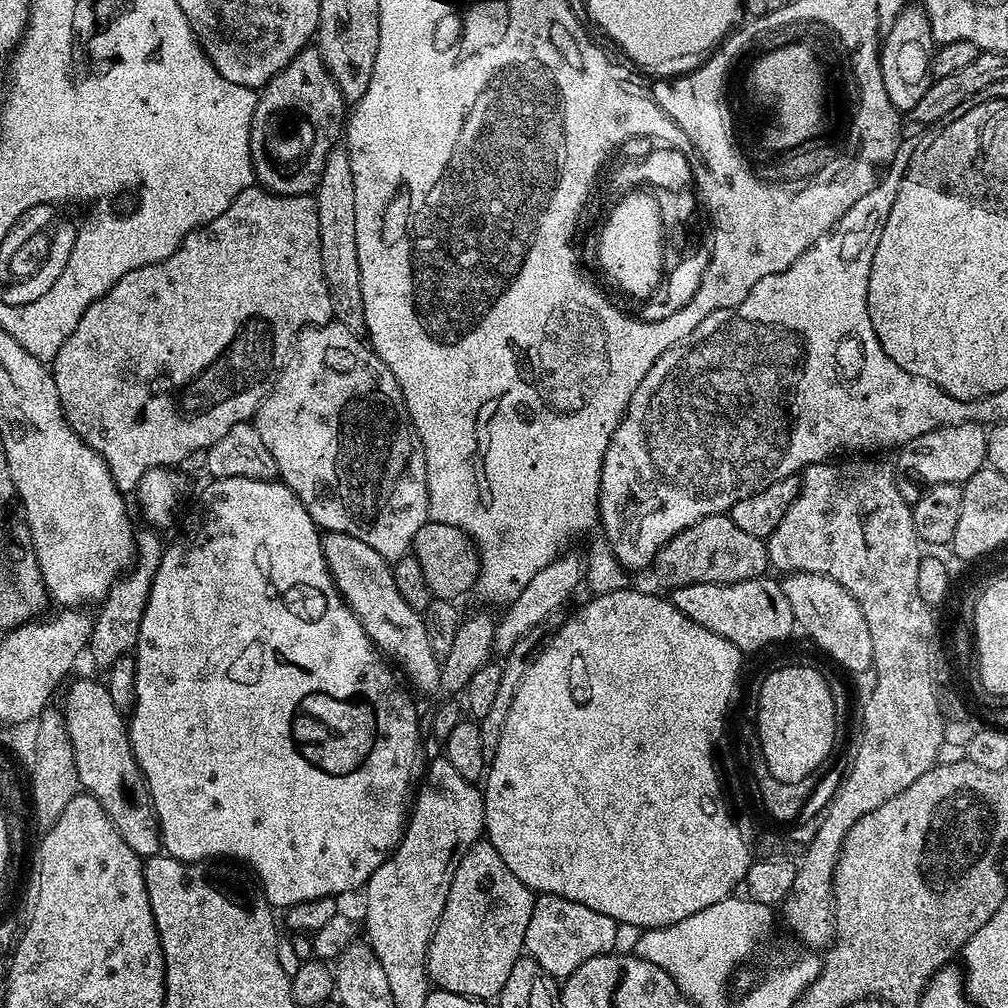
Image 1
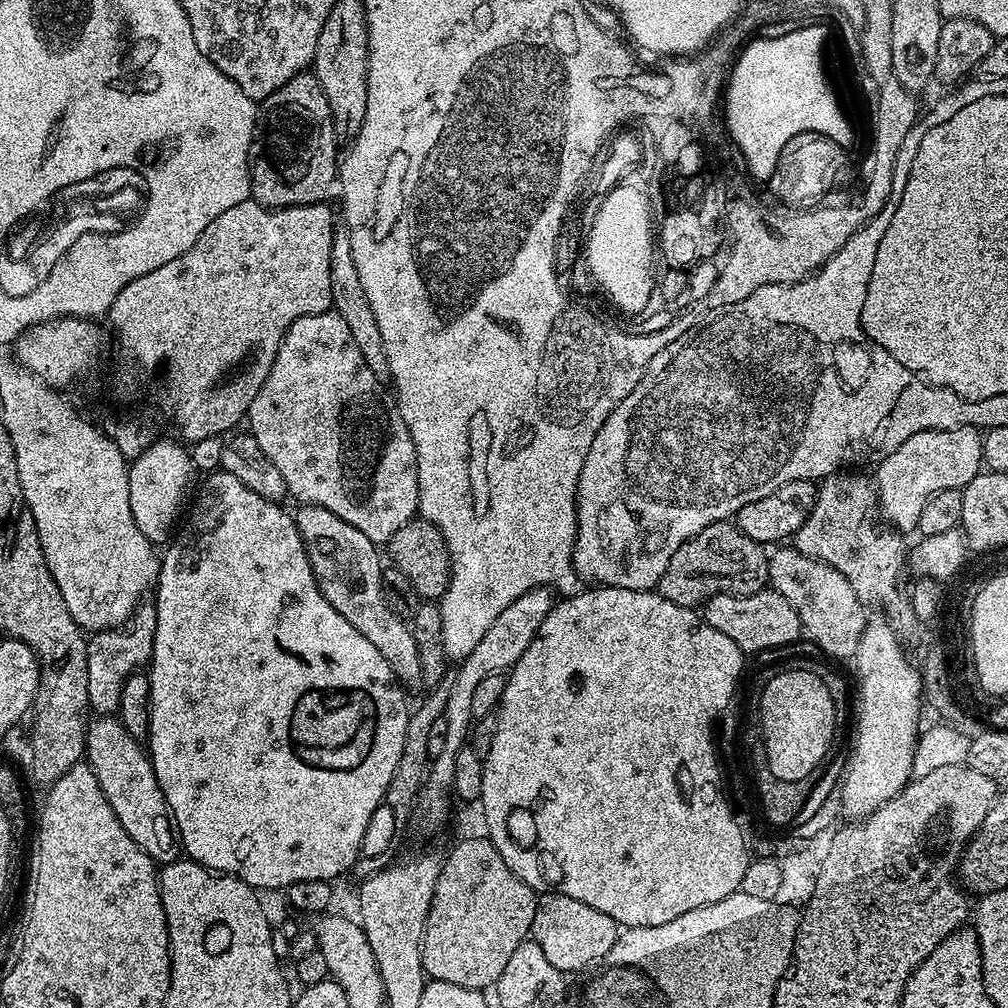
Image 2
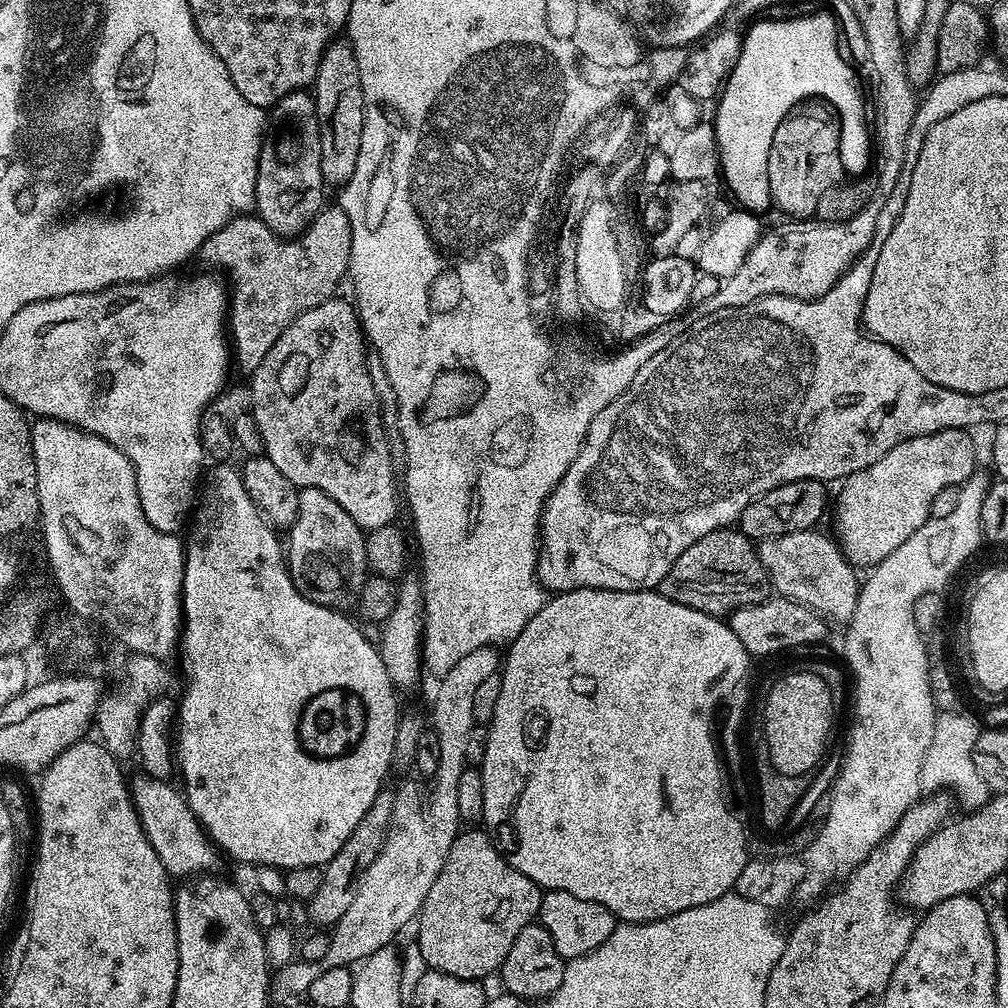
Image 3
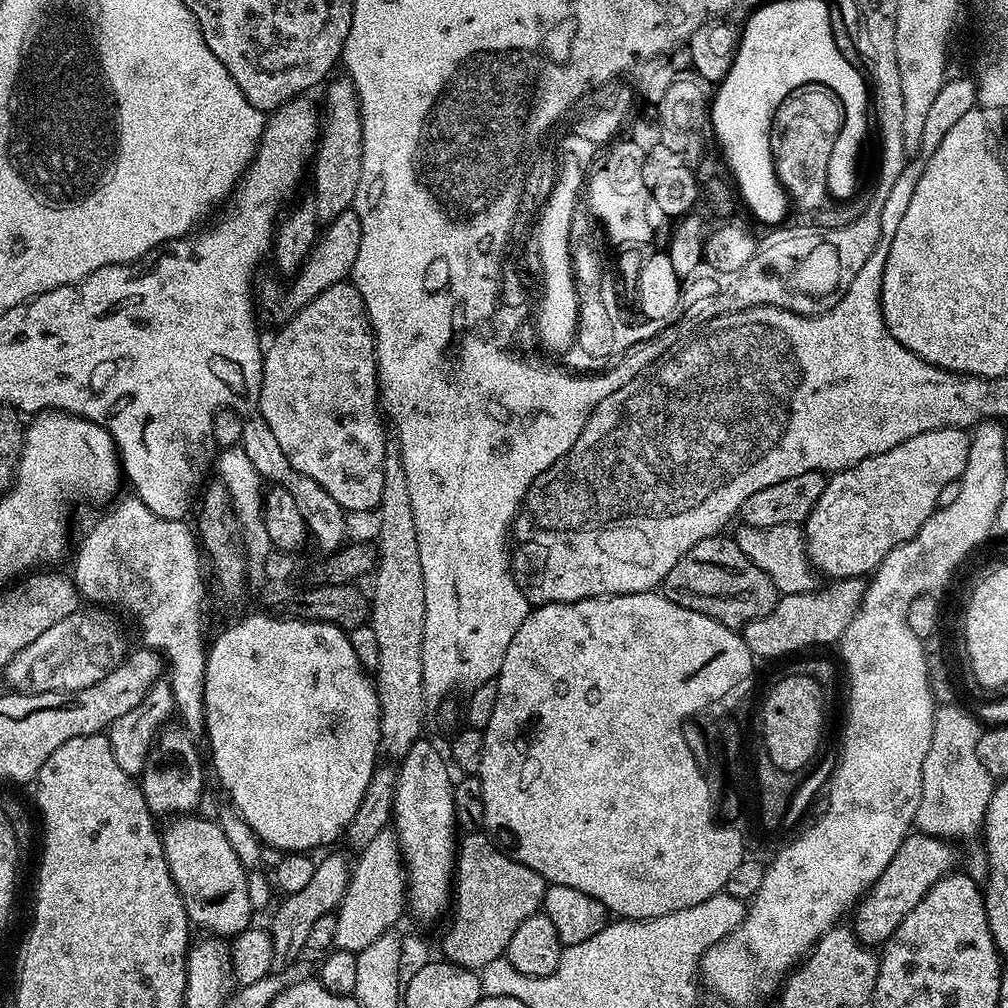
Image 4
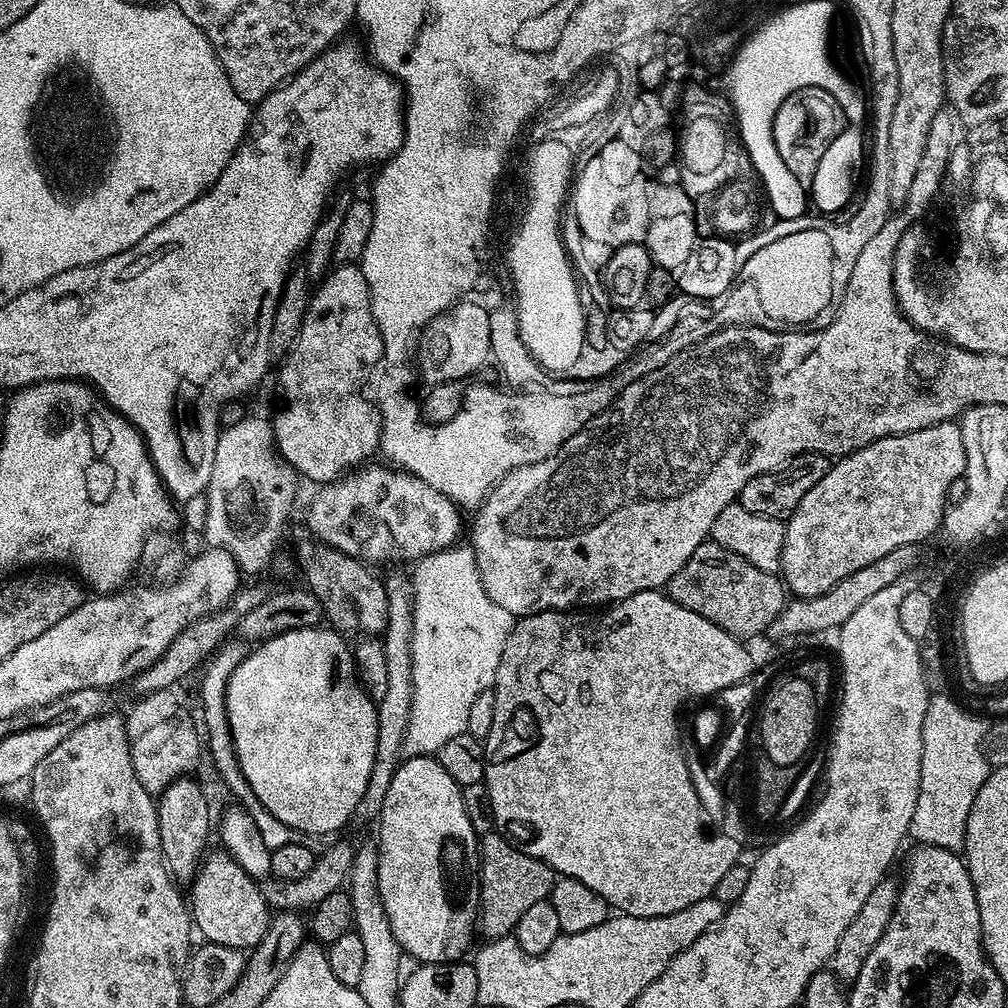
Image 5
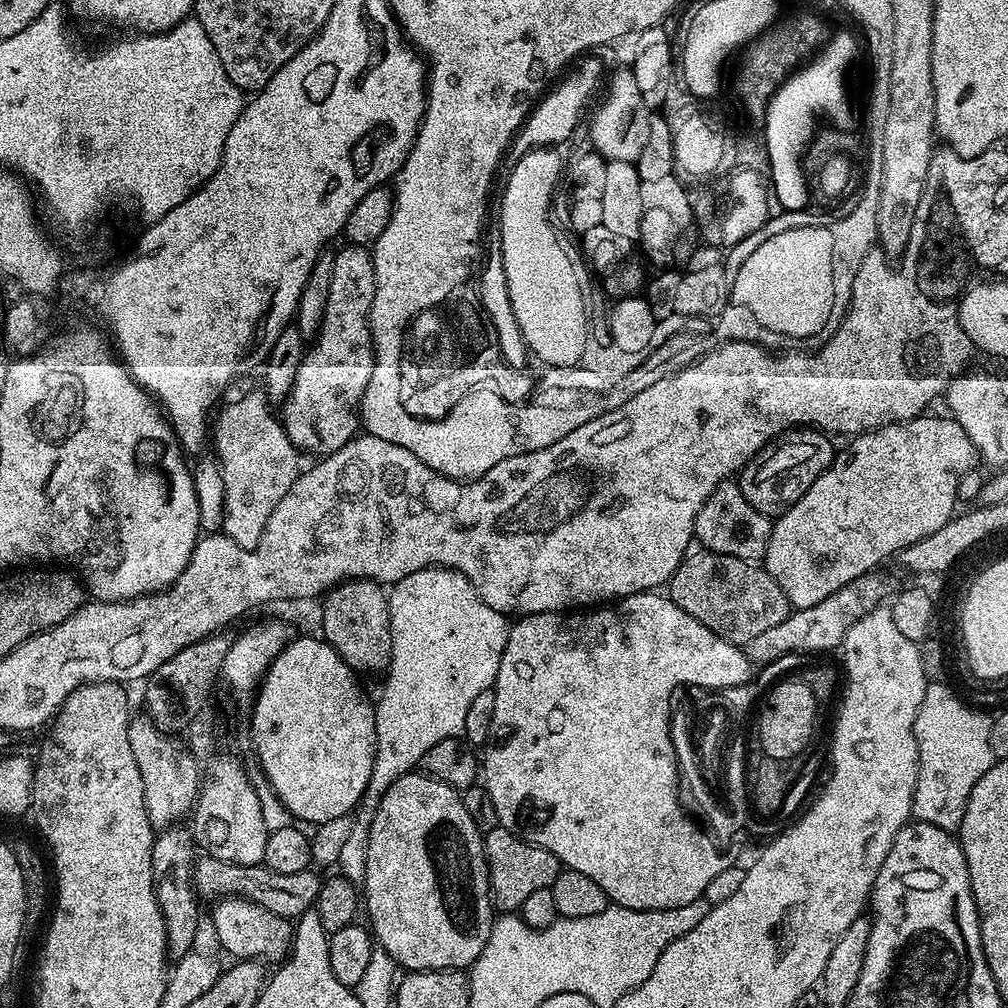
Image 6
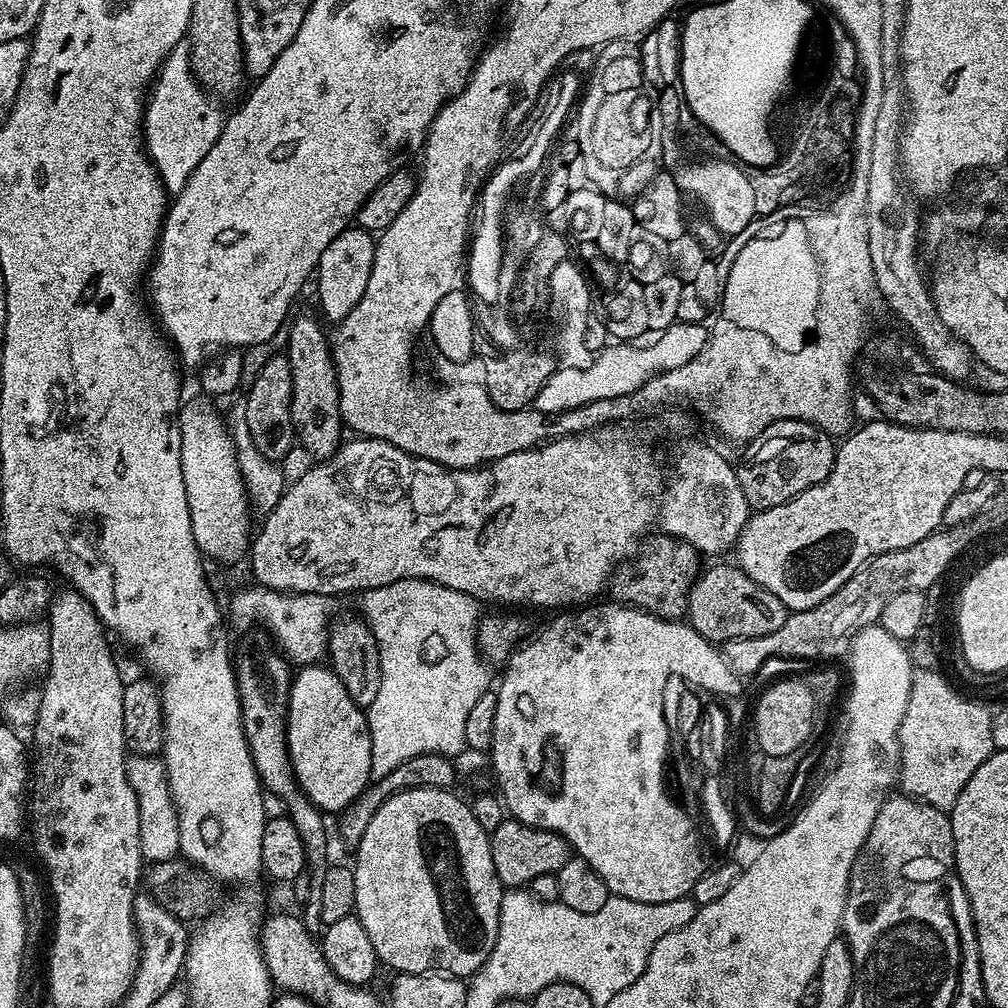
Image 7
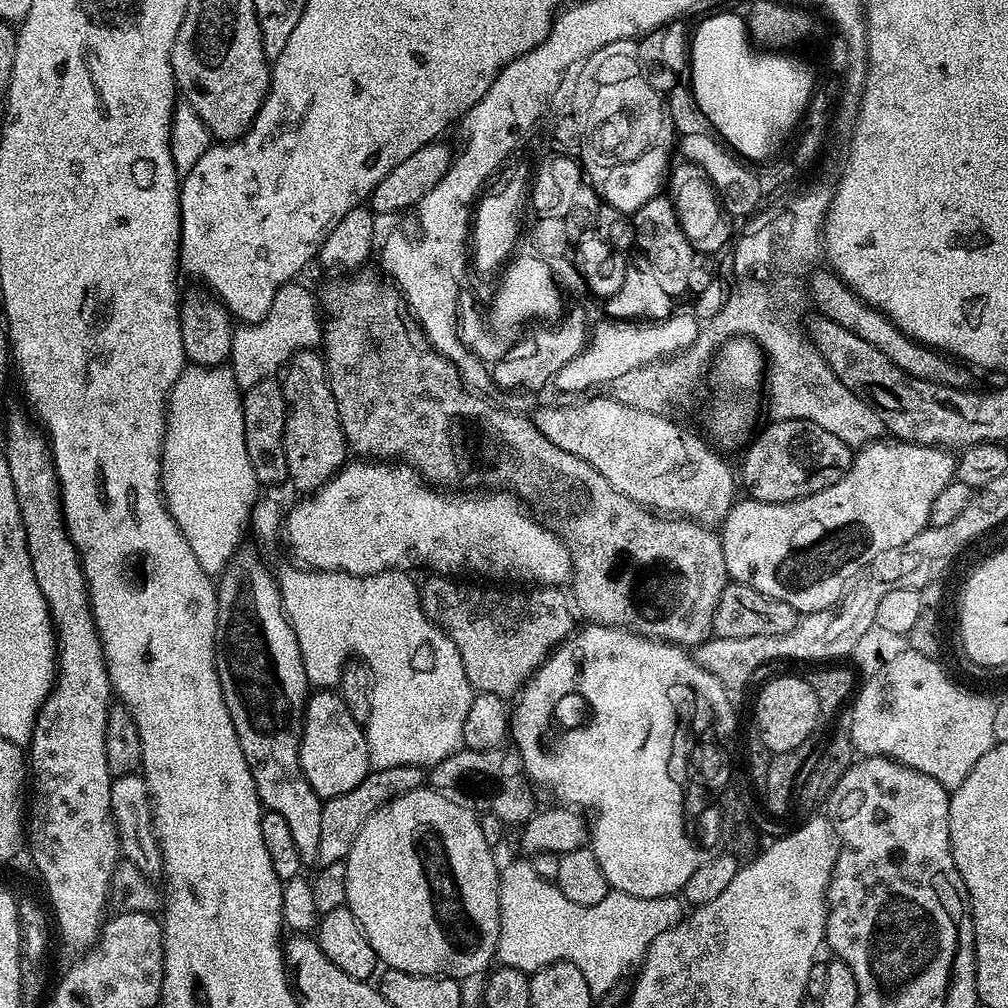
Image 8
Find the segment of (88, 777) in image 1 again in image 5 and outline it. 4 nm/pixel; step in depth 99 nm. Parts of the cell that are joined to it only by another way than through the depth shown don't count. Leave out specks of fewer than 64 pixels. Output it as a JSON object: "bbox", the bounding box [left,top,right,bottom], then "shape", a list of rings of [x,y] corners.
{"bbox":[190,850,270,950],"shape":[[[223,850],[205,855],[201,866],[196,871],[196,876],[190,885],[192,900],[190,896],[190,915],[195,931],[200,932],[207,943],[216,943],[218,946],[234,947],[241,950],[251,950],[259,944],[261,938],[266,934],[268,921],[270,919],[270,909],[264,901],[263,894],[260,893],[260,884],[253,877],[246,874],[238,862],[234,862],[232,857]]]}

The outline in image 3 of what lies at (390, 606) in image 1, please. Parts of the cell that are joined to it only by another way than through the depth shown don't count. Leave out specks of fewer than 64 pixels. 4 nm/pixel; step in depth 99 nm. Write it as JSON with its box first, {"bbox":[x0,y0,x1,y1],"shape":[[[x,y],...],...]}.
{"bbox":[286,488,368,607],"shape":[[[303,488],[298,498],[298,518],[286,536],[286,563],[295,588],[317,607],[353,607],[368,577],[365,531],[346,510],[324,491]]]}

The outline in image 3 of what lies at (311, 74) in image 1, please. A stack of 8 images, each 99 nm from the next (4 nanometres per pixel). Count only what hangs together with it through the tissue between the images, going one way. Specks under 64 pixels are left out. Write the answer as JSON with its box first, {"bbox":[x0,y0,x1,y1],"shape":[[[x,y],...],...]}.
{"bbox":[254,91,325,238],"shape":[[[307,91],[292,92],[272,105],[266,120],[258,158],[254,212],[274,234],[295,238],[307,230],[312,219],[325,207],[324,191],[322,138],[316,102]]]}

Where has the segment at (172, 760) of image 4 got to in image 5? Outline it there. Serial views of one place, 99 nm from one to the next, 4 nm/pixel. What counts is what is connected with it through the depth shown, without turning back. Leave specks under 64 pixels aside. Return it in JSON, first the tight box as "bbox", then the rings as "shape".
{"bbox":[156,778,214,885],"shape":[[[181,778],[175,780],[165,792],[161,792],[156,800],[156,813],[158,814],[158,838],[160,849],[164,855],[164,864],[169,875],[177,885],[191,885],[200,868],[202,857],[205,855],[204,847],[208,844],[208,827],[213,827],[214,820],[208,817],[210,805],[204,797],[204,790],[196,778]]]}

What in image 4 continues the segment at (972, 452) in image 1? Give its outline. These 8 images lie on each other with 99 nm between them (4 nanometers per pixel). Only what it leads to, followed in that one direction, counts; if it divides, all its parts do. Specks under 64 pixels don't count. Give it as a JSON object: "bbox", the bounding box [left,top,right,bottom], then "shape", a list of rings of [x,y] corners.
{"bbox":[802,428,970,578],"shape":[[[939,428],[938,430],[930,430],[926,434],[918,434],[906,442],[894,446],[894,450],[886,450],[886,454],[874,454],[874,458],[866,458],[862,462],[858,462],[858,466],[847,468],[841,472],[831,473],[827,477],[824,489],[822,490],[822,498],[818,498],[814,510],[810,510],[808,519],[802,525],[804,529],[804,542],[808,545],[808,558],[812,562],[812,567],[816,569],[817,573],[824,575],[825,572],[828,578],[843,578],[846,576],[859,576],[864,578],[875,572],[876,567],[884,561],[886,554],[890,550],[894,550],[902,542],[914,538],[914,534],[918,534],[918,530],[922,530],[926,518],[930,518],[938,507],[938,494],[942,494],[942,490],[949,482],[959,480],[962,470],[966,470],[966,458],[969,454],[970,436],[965,429]]]}

